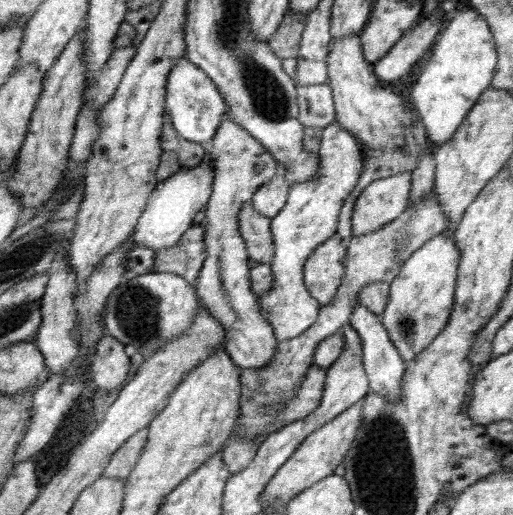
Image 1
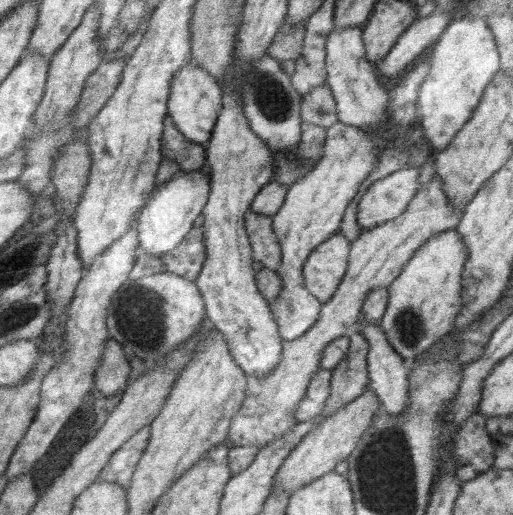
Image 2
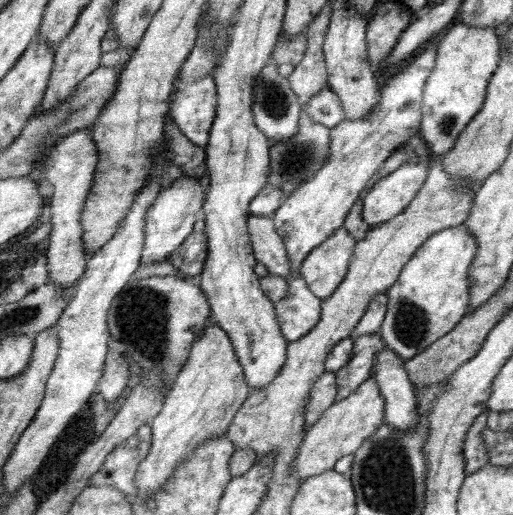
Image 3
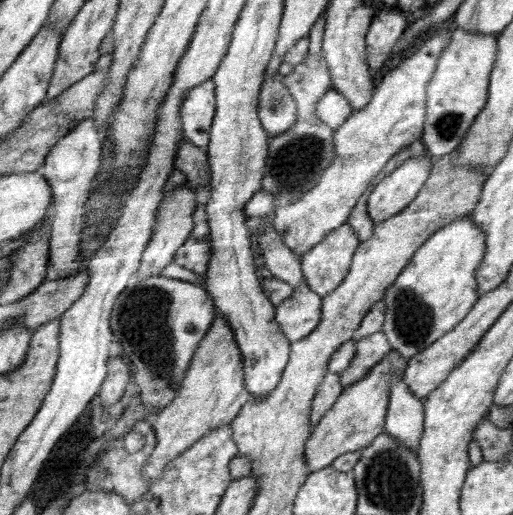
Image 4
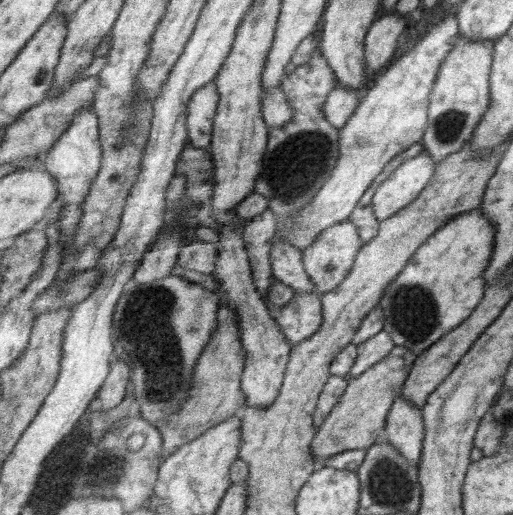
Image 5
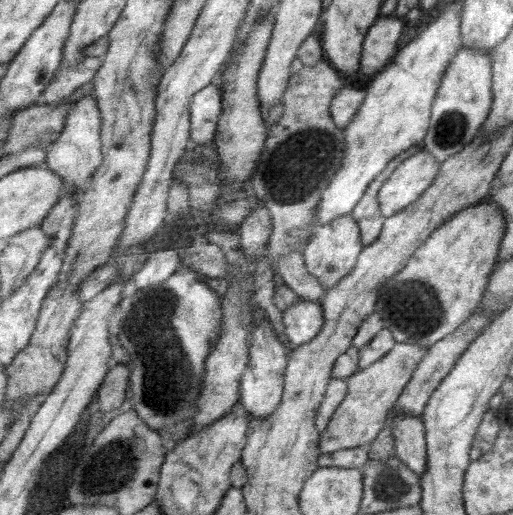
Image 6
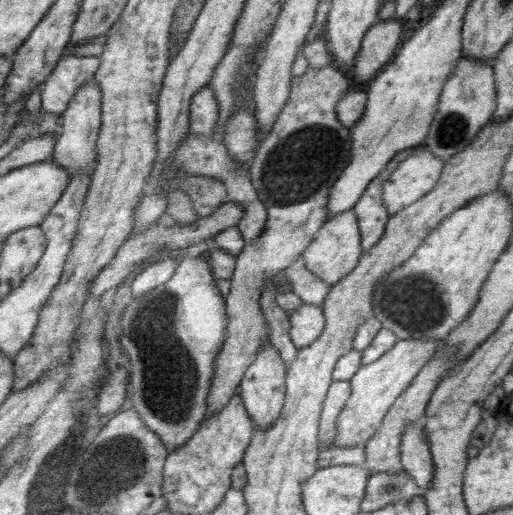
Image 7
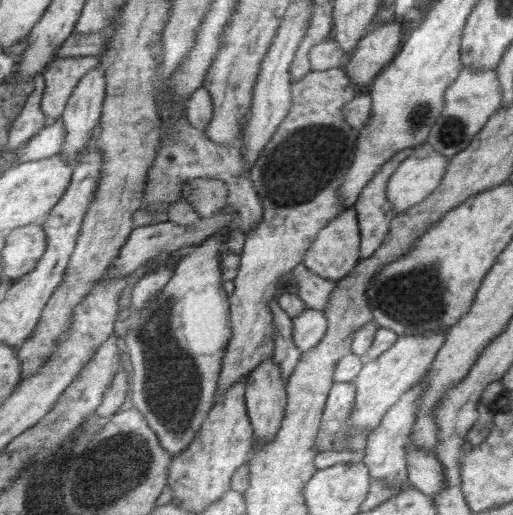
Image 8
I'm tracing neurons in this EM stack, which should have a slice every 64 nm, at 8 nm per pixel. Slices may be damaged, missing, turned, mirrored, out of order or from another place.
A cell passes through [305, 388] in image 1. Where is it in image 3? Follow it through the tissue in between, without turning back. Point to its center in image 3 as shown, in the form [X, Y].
[325, 392]

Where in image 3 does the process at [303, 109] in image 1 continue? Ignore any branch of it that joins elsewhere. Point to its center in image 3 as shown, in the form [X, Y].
[327, 107]

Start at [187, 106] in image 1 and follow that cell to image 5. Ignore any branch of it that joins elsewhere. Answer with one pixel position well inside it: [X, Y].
[203, 108]

